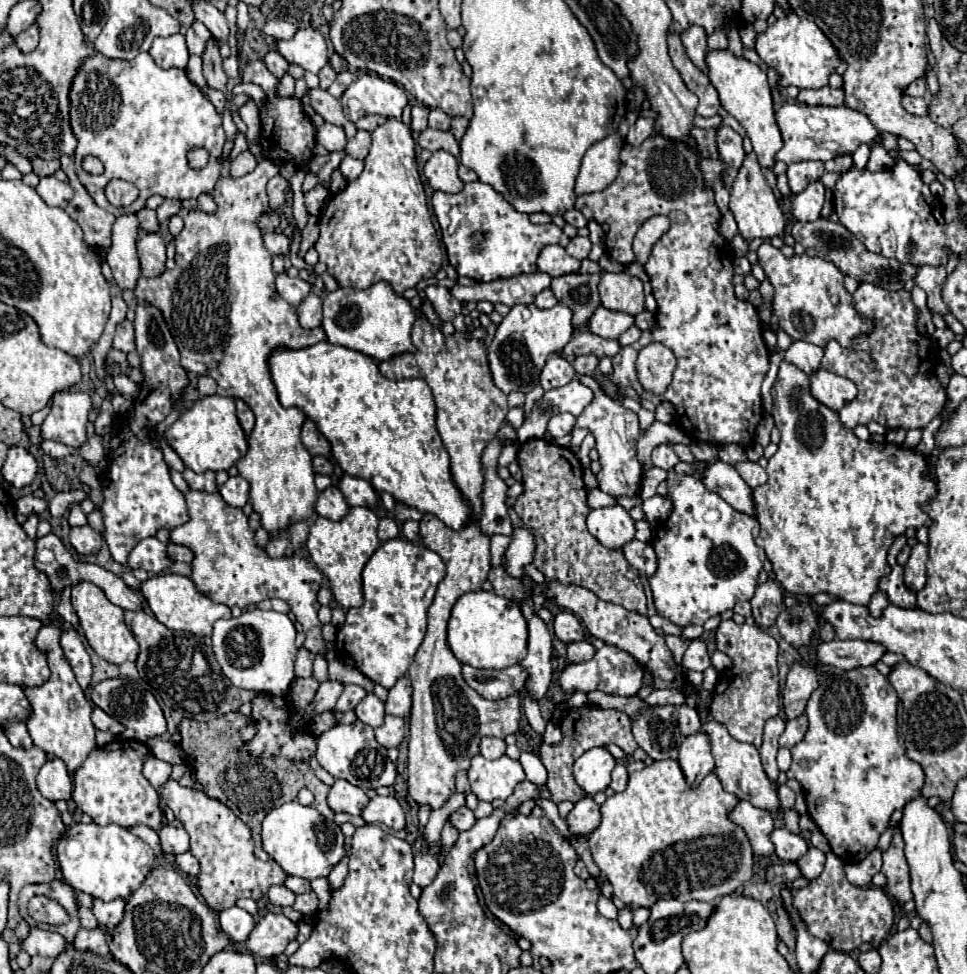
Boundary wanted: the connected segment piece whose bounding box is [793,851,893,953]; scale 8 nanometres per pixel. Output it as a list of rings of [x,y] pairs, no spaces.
[[[827,853],[825,875],[813,879],[807,887],[793,893],[793,907],[797,909],[805,929],[827,941],[835,951],[851,953],[861,943],[871,943],[875,949],[887,939],[893,929],[893,903],[881,887],[855,887],[847,881],[843,861],[835,853]]]

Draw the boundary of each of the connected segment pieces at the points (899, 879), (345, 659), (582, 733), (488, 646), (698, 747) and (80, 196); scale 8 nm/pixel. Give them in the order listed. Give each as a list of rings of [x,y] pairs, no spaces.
[[[895,831],[891,847],[883,853],[883,875],[887,877],[887,885],[885,891],[897,899],[899,905],[907,903],[913,895],[911,895],[911,879],[909,879],[909,867],[907,867],[907,859],[903,853],[903,837],[901,831]]]
[[[395,537],[381,543],[381,547],[365,563],[363,575],[361,575],[363,605],[347,609],[343,631],[341,627],[337,627],[337,637],[335,637],[337,659],[349,667],[355,667],[373,683],[379,683],[385,689],[391,689],[397,683],[397,679],[407,675],[407,667],[411,665],[423,641],[423,635],[427,629],[427,607],[431,605],[431,599],[435,597],[435,587],[439,585],[439,579],[443,579],[443,575],[445,571],[439,555],[435,555],[435,551],[423,547],[421,543],[411,543],[403,537]]]
[[[583,705],[583,707],[577,707],[577,709],[567,709],[563,713],[561,721],[559,721],[559,727],[561,727],[561,733],[563,733],[561,743],[559,745],[541,745],[541,749],[539,749],[539,757],[549,771],[547,787],[551,791],[553,803],[561,803],[561,801],[577,803],[579,799],[585,797],[585,791],[577,785],[577,781],[573,777],[573,763],[587,749],[597,747],[597,745],[615,743],[629,757],[637,749],[637,743],[631,735],[631,721],[627,719],[627,715],[623,715],[621,711],[615,711],[615,709],[601,709],[601,707],[595,707],[595,705]]]
[[[479,589],[457,599],[449,619],[447,641],[461,663],[477,669],[503,669],[521,663],[527,655],[527,621],[515,601]]]
[[[705,731],[693,733],[683,739],[683,743],[679,745],[679,765],[691,787],[699,785],[705,779],[705,775],[709,775],[715,769],[711,741]]]
[[[67,155],[59,157],[61,161],[61,169],[67,173],[69,177],[69,185],[75,191],[75,197],[71,199],[71,203],[67,205],[67,215],[77,221],[85,233],[85,243],[91,247],[111,247],[111,227],[115,223],[115,217],[107,211],[103,211],[101,207],[95,205],[95,201],[87,195],[87,191],[83,189],[83,185],[79,183],[75,169],[73,169],[73,159]]]

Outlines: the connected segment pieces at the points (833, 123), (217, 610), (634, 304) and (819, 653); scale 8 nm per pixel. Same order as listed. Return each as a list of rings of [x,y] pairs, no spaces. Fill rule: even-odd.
[[[785,103],[777,111],[777,125],[783,135],[783,149],[777,153],[777,161],[785,161],[787,165],[799,163],[799,161],[829,161],[845,153],[853,153],[861,143],[867,143],[869,147],[879,143],[879,131],[873,127],[869,117],[861,111],[849,109],[845,105],[841,107],[809,107],[805,103]]]
[[[161,573],[149,577],[143,587],[141,587],[143,597],[147,599],[151,611],[155,617],[167,625],[169,629],[179,629],[179,631],[189,631],[195,635],[211,635],[213,623],[219,619],[231,619],[231,609],[223,603],[215,603],[211,597],[205,593],[197,591],[195,583],[189,577],[175,575],[175,573]]]
[[[603,273],[599,283],[599,295],[603,307],[611,311],[627,311],[639,315],[645,309],[643,281],[627,273]]]
[[[833,639],[815,647],[815,657],[831,667],[851,671],[855,667],[875,665],[885,653],[885,647],[867,641],[841,641]]]

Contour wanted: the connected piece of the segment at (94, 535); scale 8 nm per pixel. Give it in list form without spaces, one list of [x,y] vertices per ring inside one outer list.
[[[89,525],[83,527],[71,527],[71,545],[79,555],[93,555],[101,549],[103,537],[99,531],[91,529]]]

